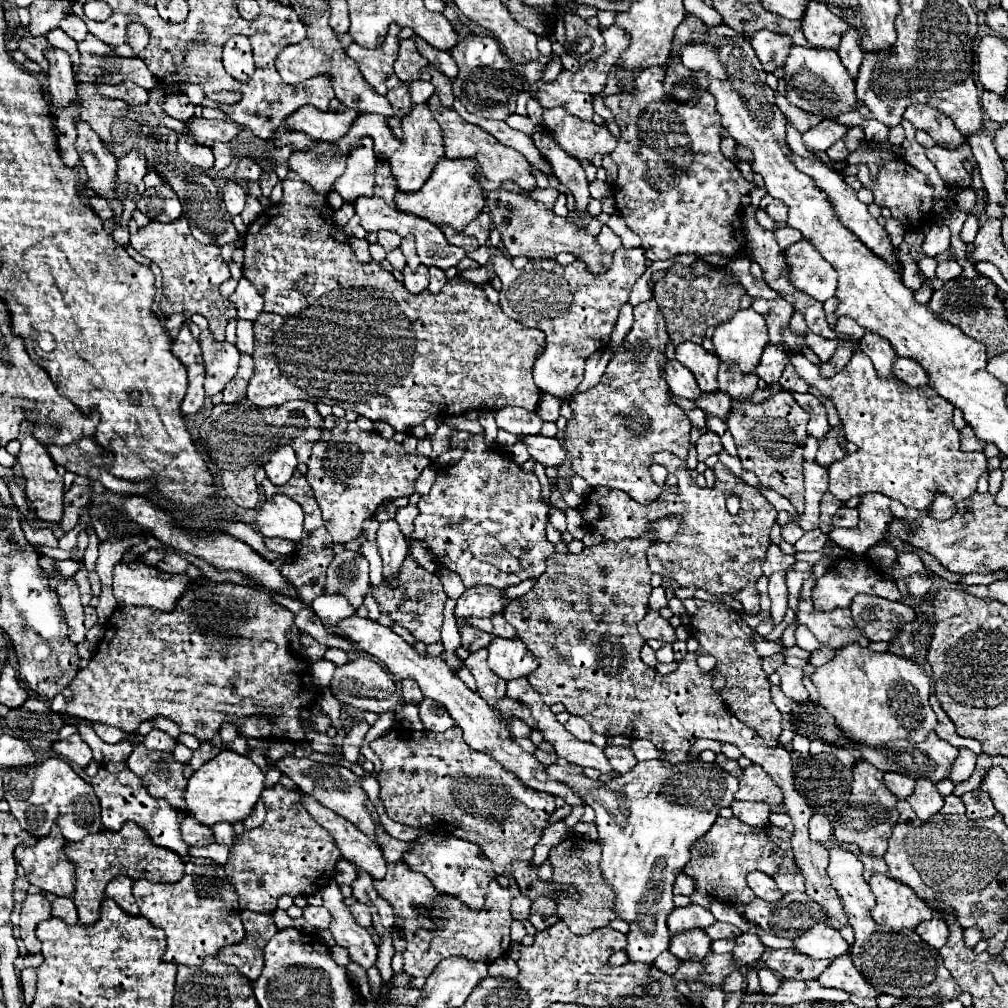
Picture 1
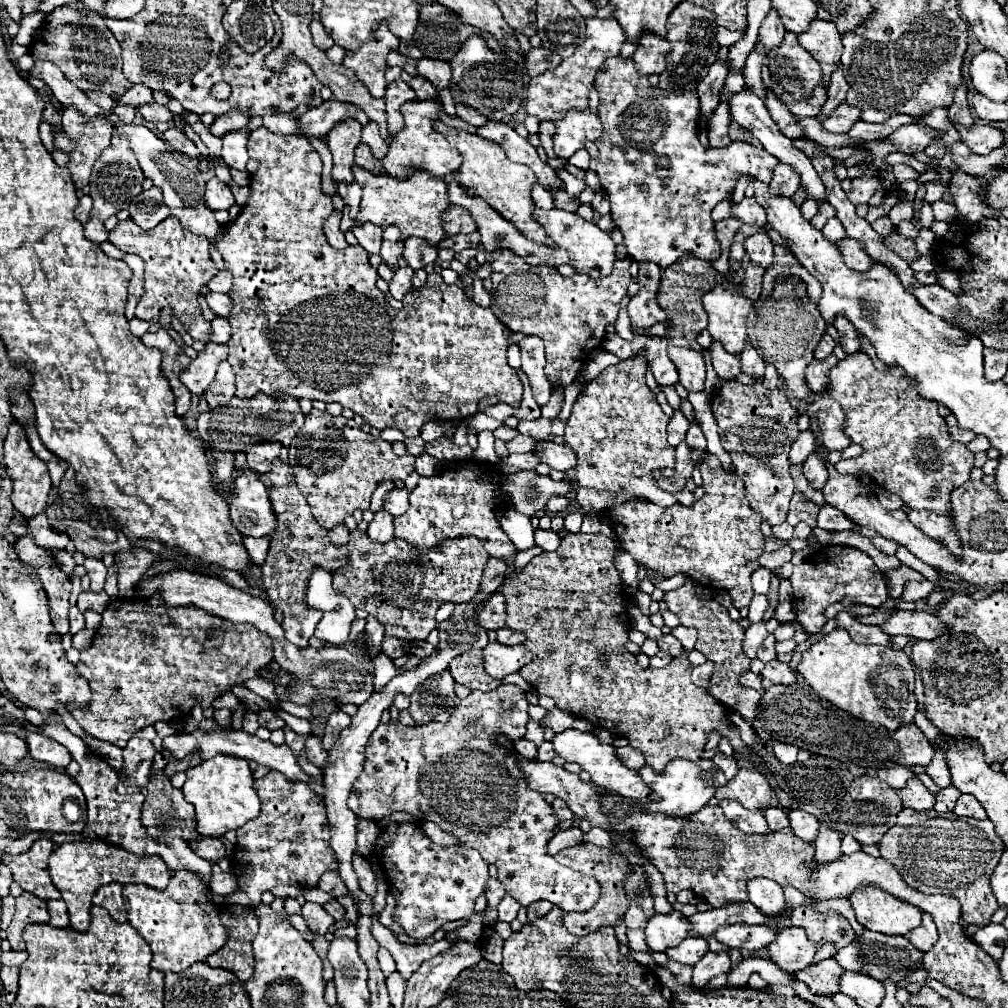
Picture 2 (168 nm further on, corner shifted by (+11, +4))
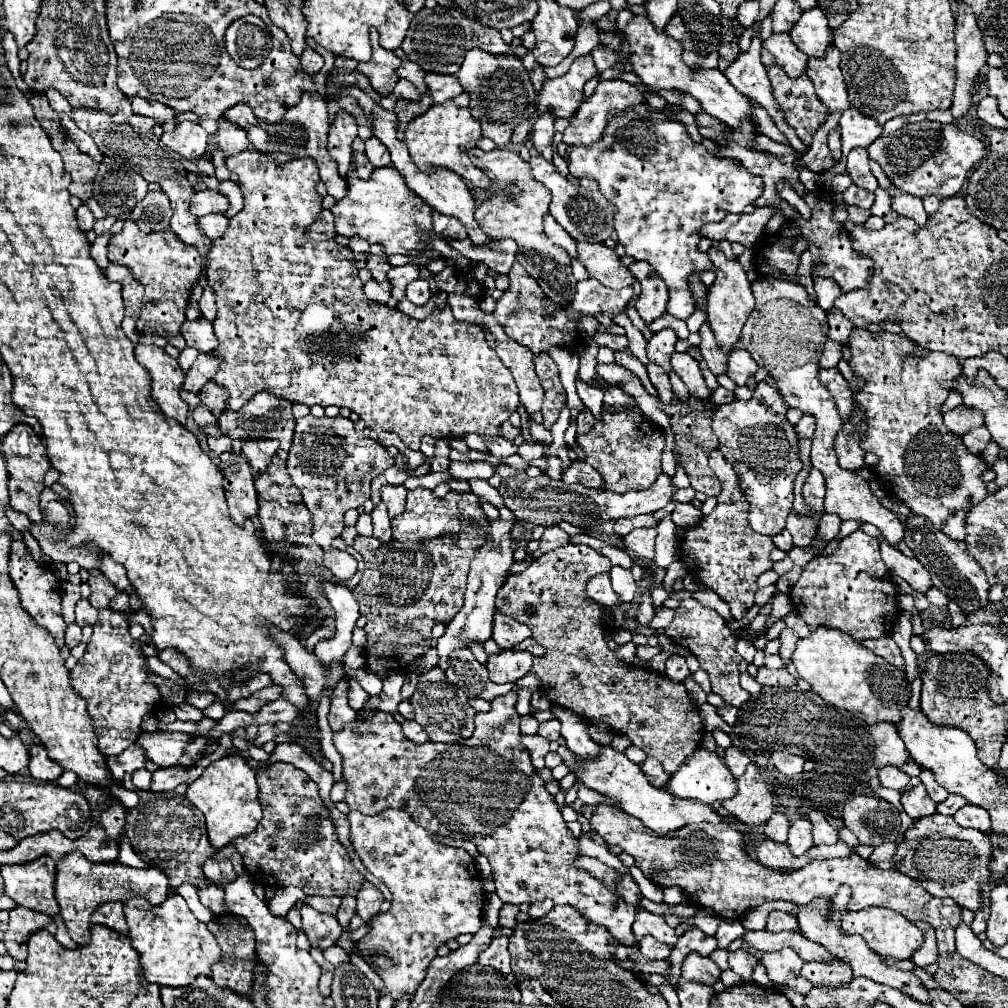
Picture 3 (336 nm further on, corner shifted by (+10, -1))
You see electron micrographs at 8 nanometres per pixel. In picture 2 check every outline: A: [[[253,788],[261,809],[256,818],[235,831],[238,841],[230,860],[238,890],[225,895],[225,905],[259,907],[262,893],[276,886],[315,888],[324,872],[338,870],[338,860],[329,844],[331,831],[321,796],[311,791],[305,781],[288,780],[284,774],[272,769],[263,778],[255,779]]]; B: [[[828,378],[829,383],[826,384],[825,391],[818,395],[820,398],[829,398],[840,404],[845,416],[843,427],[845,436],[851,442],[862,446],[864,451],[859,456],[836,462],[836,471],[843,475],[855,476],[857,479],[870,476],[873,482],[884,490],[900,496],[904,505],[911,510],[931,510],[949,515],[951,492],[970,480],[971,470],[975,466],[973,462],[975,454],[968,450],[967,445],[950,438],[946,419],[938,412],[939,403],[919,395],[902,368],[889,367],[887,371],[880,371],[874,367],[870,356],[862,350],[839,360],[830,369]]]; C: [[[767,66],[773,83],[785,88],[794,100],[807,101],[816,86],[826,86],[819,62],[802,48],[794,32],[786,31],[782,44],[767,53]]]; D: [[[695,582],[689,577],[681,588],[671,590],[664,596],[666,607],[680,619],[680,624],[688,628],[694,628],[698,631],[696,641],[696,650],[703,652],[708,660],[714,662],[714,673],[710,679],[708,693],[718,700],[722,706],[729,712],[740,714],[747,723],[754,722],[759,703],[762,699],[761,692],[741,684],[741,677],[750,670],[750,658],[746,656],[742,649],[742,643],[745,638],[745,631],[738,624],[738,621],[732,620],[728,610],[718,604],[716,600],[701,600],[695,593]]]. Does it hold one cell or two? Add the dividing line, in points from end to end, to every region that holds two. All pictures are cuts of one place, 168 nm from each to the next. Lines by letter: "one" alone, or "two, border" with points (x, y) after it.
A: one
B: one
C: one
D: one

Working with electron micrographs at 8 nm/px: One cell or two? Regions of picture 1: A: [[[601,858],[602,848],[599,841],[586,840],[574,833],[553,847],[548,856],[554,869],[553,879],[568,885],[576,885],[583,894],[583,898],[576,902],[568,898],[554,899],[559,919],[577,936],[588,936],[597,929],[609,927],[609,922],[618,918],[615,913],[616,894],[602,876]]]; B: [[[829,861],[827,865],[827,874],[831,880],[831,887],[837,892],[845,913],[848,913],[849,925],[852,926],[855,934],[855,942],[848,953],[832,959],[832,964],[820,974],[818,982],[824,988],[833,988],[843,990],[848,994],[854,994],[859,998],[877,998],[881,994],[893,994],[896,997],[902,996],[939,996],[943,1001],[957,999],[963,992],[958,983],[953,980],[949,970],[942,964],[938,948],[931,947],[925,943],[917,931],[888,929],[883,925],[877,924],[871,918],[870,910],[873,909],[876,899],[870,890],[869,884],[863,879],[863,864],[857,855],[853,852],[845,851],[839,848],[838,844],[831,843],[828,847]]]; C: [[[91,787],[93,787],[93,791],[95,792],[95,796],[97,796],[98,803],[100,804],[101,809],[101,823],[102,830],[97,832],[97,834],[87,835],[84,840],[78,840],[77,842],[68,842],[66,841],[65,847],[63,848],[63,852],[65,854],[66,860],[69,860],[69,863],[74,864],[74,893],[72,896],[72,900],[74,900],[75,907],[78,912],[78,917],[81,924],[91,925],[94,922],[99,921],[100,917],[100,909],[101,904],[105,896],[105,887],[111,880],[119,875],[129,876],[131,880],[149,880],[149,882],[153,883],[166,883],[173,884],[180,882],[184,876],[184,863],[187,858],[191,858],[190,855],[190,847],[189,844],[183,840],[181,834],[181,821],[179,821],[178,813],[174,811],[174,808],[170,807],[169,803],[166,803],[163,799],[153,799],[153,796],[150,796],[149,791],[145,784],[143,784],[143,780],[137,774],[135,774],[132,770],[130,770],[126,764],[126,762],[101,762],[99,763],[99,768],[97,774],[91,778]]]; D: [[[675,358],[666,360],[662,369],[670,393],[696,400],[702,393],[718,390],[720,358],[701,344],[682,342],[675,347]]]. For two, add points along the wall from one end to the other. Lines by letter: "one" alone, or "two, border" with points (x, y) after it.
A: one
B: two, border (849, 952), (854, 967), (883, 993)
C: two, border (103, 828), (116, 831), (126, 822), (133, 822), (155, 844), (174, 851), (184, 860)
D: two, border (675, 359), (680, 361), (691, 372), (701, 393)

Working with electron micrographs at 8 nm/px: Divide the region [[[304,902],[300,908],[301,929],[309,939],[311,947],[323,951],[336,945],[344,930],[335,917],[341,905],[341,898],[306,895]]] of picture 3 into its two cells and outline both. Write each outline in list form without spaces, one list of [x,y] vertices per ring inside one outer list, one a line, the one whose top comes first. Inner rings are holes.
[[[306,895],[304,899],[304,905],[311,906],[321,913],[329,913],[331,915],[337,914],[339,906],[341,905],[341,898],[336,896],[315,896]]]
[[[303,905],[300,912],[301,929],[309,939],[312,948],[323,951],[323,949],[336,945],[344,929],[339,925],[335,915],[321,913],[307,905]]]

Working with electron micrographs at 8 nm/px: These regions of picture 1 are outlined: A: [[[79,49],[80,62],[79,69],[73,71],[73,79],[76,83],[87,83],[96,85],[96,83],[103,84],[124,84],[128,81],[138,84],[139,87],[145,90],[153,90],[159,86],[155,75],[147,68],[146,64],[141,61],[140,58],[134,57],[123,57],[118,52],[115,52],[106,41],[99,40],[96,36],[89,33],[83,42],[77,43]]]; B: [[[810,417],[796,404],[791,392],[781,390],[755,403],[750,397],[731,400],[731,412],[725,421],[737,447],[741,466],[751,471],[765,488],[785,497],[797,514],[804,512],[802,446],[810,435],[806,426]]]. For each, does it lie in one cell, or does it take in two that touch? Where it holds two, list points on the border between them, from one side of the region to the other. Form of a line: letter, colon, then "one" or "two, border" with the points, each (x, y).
A: one
B: one

